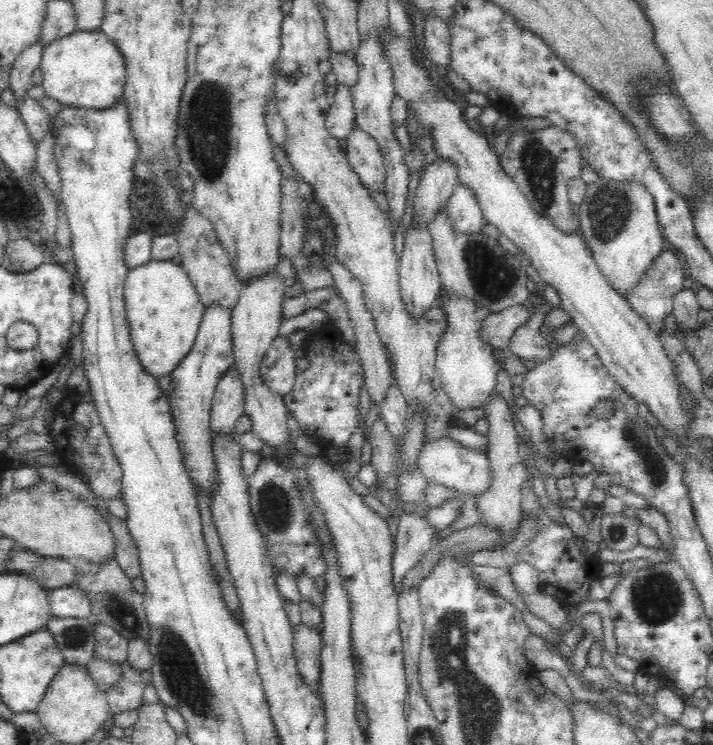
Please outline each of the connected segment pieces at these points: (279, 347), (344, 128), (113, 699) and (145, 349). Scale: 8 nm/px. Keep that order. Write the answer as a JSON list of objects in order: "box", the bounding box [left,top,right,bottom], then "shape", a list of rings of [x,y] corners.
[{"box":[260,335,297,396],"shape":[[[278,335],[268,348],[260,364],[260,375],[272,391],[284,396],[292,390],[296,378],[297,353],[288,337]]]},{"box":[326,84,355,140],"shape":[[[344,84],[336,86],[336,93],[326,116],[326,129],[334,139],[347,140],[355,123],[355,108],[349,87]]]},{"box":[106,660,144,716],"shape":[[[127,660],[120,662],[119,666],[122,680],[106,692],[112,716],[125,710],[137,709],[143,703],[144,685],[141,674]]]},{"box":[123,258,205,379],"shape":[[[150,258],[146,264],[129,270],[123,295],[131,341],[141,365],[148,374],[156,379],[169,375],[180,364],[184,356],[190,352],[200,322],[202,322],[205,306],[200,302],[195,286],[180,264],[174,264],[170,259],[152,260]]]}]

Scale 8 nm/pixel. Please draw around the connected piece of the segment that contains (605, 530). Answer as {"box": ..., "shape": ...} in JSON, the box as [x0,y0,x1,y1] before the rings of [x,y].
{"box":[601,513,641,552],"shape":[[[605,513],[601,517],[601,540],[606,542],[607,548],[624,552],[638,546],[638,526],[641,522],[629,519],[623,513]]]}

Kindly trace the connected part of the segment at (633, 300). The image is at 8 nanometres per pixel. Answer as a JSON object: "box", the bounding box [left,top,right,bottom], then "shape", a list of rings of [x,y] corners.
{"box":[625,250,684,326],"shape":[[[661,250],[654,257],[654,262],[646,268],[646,272],[640,276],[640,282],[627,292],[625,299],[634,312],[637,312],[649,325],[663,326],[663,320],[672,312],[674,297],[683,289],[684,279],[679,258],[670,250]]]}

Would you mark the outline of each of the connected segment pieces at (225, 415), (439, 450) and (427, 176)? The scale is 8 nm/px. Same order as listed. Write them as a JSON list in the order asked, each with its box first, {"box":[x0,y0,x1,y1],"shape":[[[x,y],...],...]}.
[{"box":[211,366,246,436],"shape":[[[232,366],[221,376],[211,407],[211,432],[213,436],[236,435],[234,426],[246,415],[244,385]]]},{"box":[417,437,491,496],"shape":[[[450,437],[426,441],[419,452],[417,468],[430,484],[442,484],[453,491],[476,496],[485,491],[491,481],[491,470],[487,453],[470,450]]]},{"box":[412,157,458,226],"shape":[[[438,157],[427,165],[412,202],[413,224],[429,226],[432,218],[447,208],[458,184],[458,169],[450,161]]]}]

